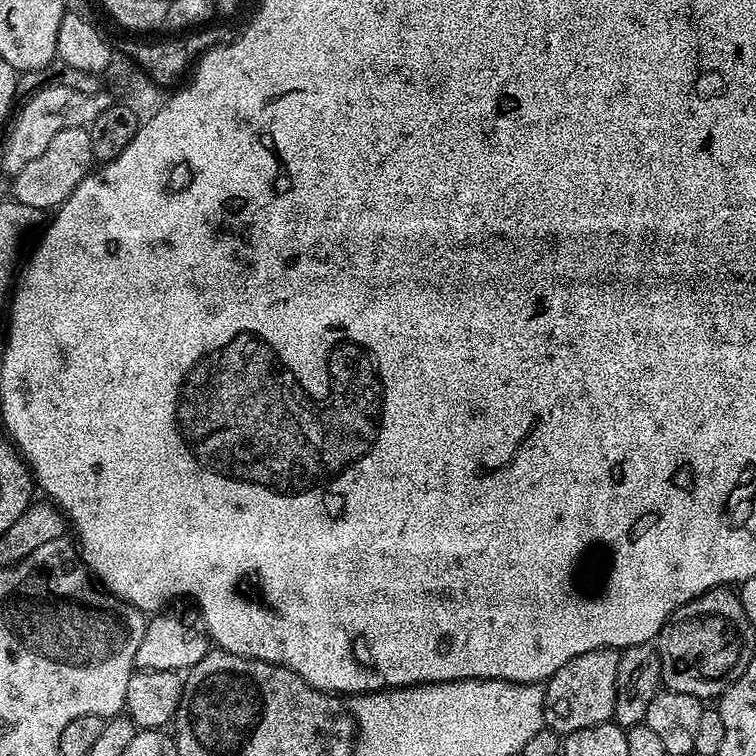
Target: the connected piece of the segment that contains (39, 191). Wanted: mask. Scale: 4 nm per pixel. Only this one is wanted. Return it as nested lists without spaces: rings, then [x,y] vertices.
[[[71,128],[61,130],[42,150],[34,162],[22,166],[20,172],[15,173],[11,195],[19,204],[34,206],[41,210],[55,210],[70,198],[70,194],[84,181],[90,169],[93,167],[94,157],[92,153],[91,134],[88,128]]]

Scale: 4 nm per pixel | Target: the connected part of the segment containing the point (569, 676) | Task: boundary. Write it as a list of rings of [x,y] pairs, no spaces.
[[[599,648],[570,658],[570,662],[543,685],[545,725],[555,732],[567,734],[586,730],[586,726],[609,723],[614,717],[619,661],[620,652],[615,648]]]

